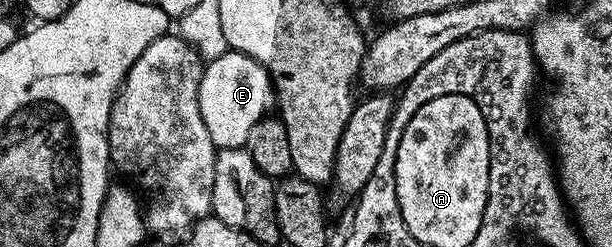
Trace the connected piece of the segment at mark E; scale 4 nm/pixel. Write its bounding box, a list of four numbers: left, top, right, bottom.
[199,51,274,149]

